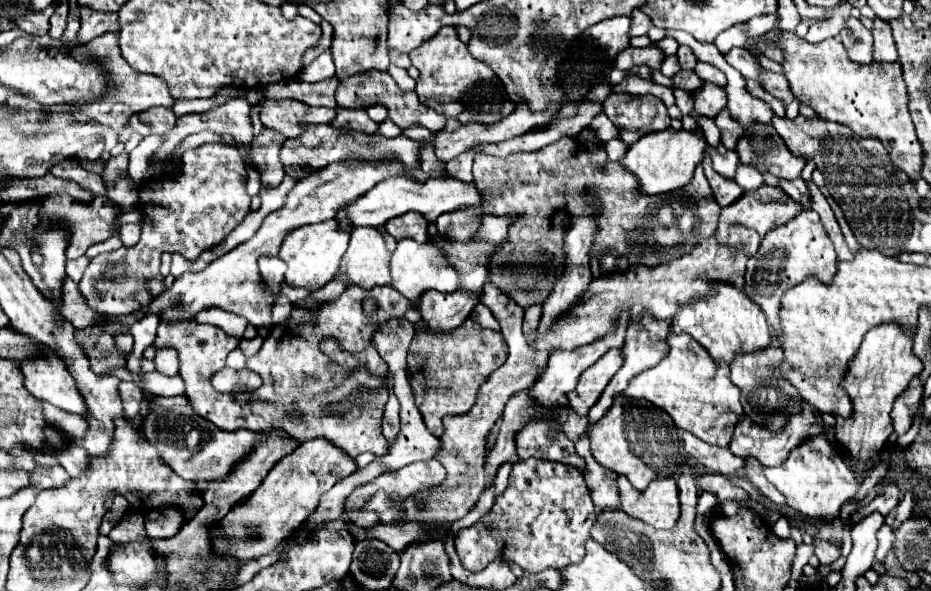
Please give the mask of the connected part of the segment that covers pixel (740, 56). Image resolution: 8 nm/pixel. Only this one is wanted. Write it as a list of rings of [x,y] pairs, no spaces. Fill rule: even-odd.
[[[733,48],[731,52],[724,55],[725,59],[735,70],[739,70],[743,76],[747,78],[753,78],[759,82],[761,74],[765,72],[763,66],[759,64],[759,60],[745,48]]]

